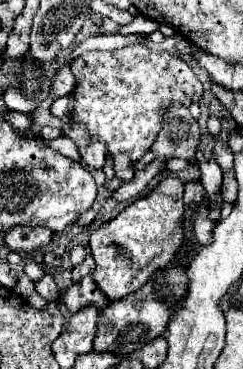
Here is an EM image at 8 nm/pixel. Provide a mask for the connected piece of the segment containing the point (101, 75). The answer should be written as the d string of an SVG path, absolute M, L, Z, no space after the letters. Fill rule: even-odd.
M126 46L114 52L84 52L70 64L70 68L72 68L72 74L76 76L76 92L74 92L76 104L74 104L72 118L78 122L84 122L92 138L106 142L108 152L116 160L128 158L128 162L114 162L116 176L122 180L132 178L134 172L128 172L128 170L134 170L132 162L140 160L150 150L158 134L162 108L172 100L178 100L184 106L188 106L190 102L198 102L202 98L202 82L196 78L194 70L182 58L168 52L154 52L154 50L148 50L146 46Z

